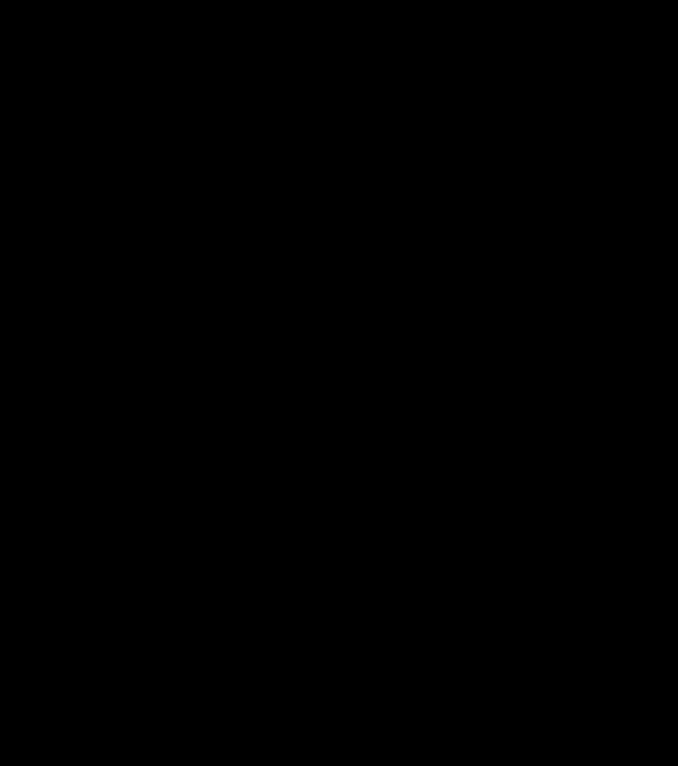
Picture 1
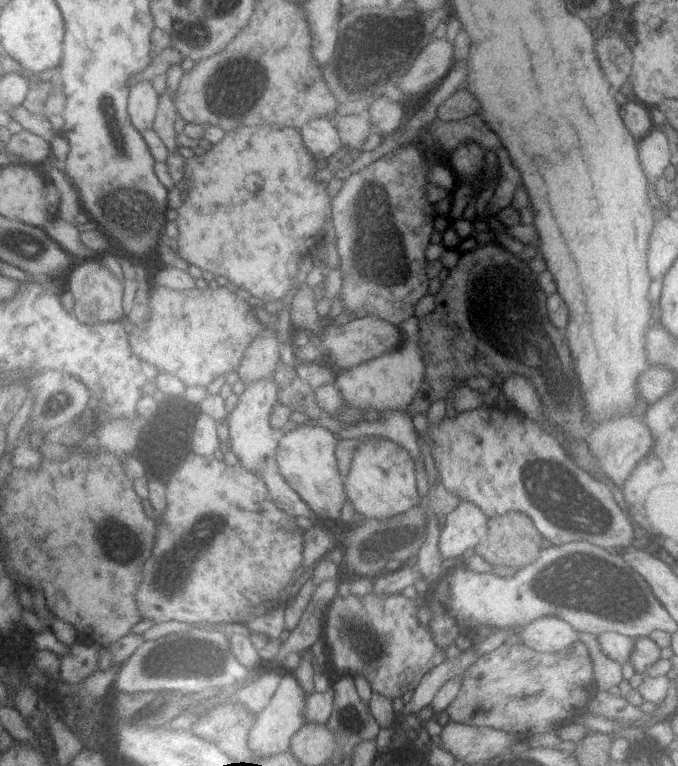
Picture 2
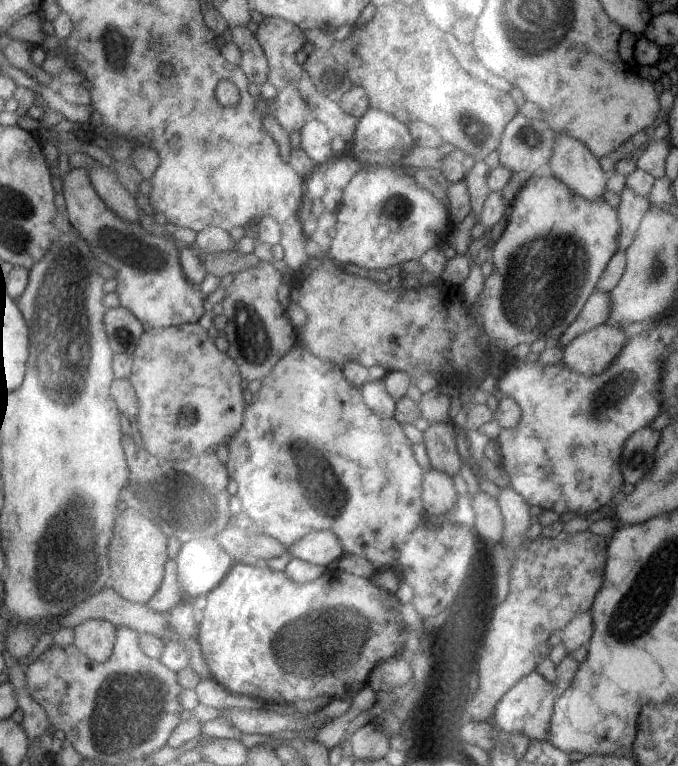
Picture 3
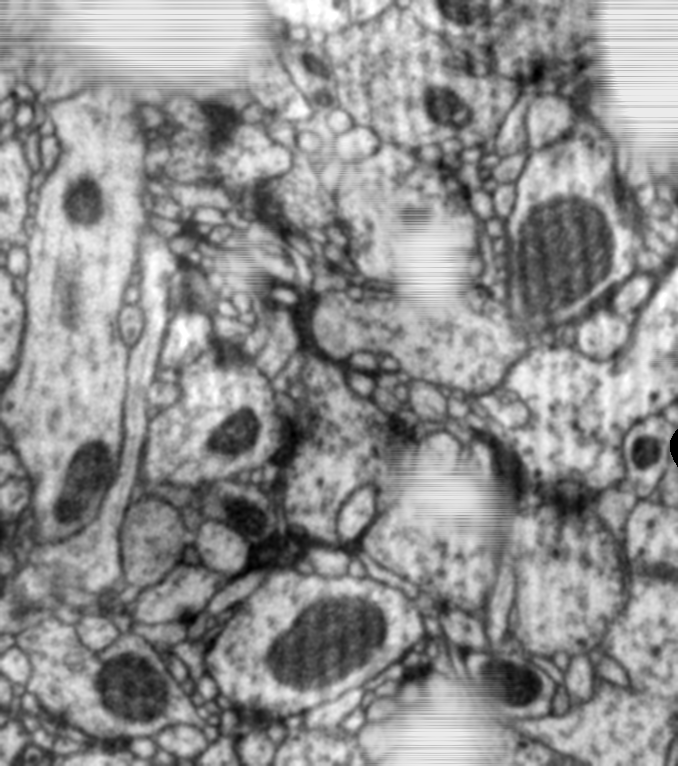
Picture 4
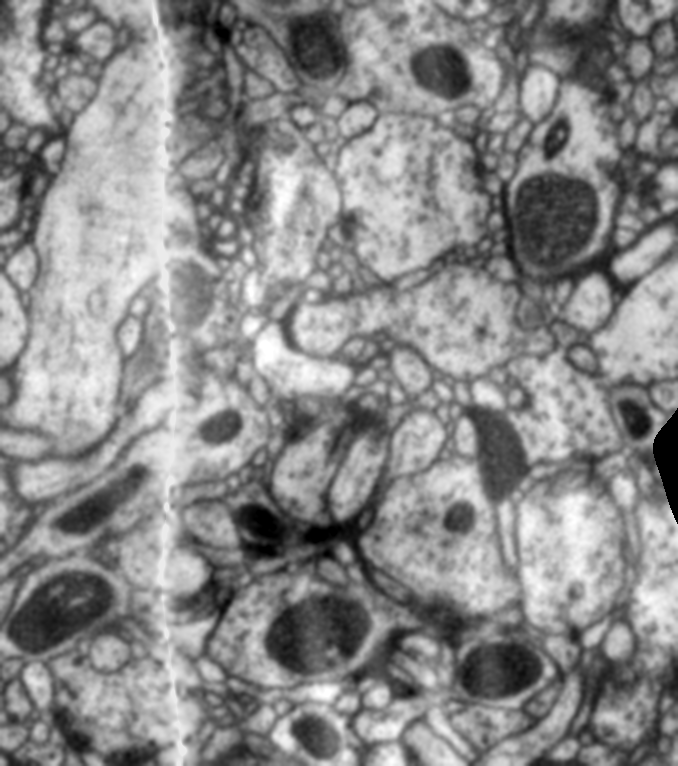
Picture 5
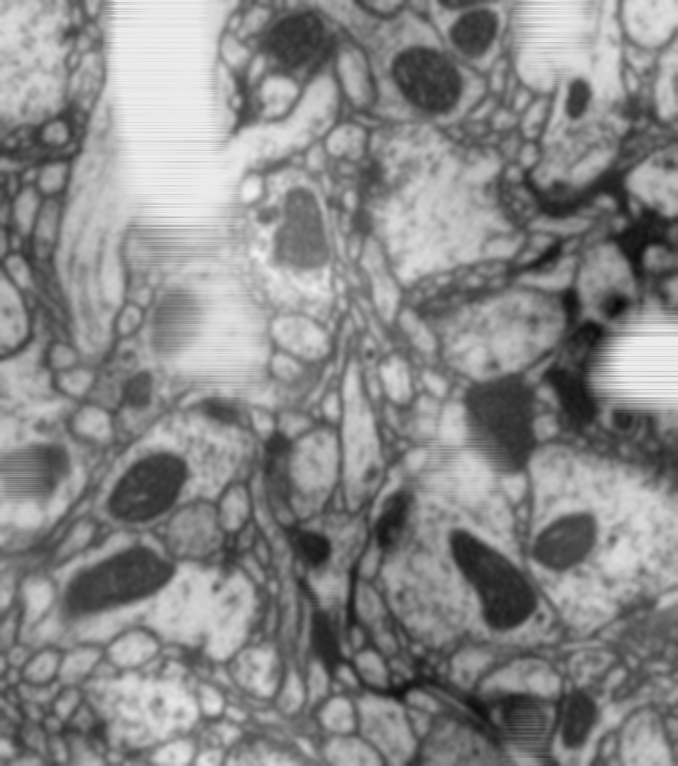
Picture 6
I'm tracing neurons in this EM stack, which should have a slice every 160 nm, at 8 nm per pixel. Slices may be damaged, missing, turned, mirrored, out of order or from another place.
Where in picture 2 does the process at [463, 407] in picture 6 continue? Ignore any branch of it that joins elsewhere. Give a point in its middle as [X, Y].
[203, 442]

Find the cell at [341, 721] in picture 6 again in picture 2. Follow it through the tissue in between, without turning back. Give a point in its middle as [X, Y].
[318, 707]

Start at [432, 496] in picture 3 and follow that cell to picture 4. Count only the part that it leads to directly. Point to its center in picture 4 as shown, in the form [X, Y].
[437, 455]

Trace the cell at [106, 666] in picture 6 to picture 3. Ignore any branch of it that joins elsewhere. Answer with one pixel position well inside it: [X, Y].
[117, 711]

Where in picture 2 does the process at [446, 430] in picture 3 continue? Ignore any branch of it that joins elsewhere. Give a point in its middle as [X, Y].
[260, 358]

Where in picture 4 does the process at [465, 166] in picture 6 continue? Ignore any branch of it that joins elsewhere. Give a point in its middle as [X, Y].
[400, 213]

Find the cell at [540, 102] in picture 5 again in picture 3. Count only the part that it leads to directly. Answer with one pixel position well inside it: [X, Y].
[570, 161]

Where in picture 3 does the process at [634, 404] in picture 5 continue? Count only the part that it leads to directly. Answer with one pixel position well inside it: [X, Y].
[639, 452]

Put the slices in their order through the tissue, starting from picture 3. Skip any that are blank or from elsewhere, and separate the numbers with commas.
3, 4, 5, 2, 6

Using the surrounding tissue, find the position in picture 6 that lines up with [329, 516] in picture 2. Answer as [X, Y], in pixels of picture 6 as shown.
[348, 518]

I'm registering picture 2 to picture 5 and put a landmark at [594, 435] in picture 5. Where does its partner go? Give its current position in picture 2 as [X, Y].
[81, 440]

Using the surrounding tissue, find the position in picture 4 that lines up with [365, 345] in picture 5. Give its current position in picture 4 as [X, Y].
[375, 353]

